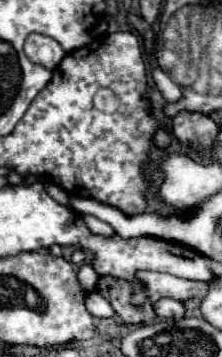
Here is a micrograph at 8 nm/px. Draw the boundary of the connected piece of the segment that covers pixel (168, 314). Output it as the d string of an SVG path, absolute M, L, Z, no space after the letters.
M158 299L154 303L154 311L160 319L174 319L178 321L180 317L184 317L184 305L176 299Z

